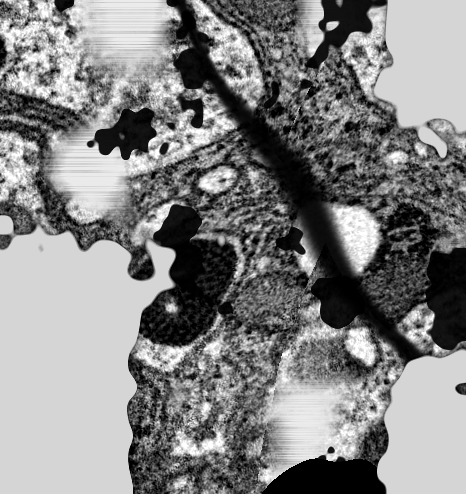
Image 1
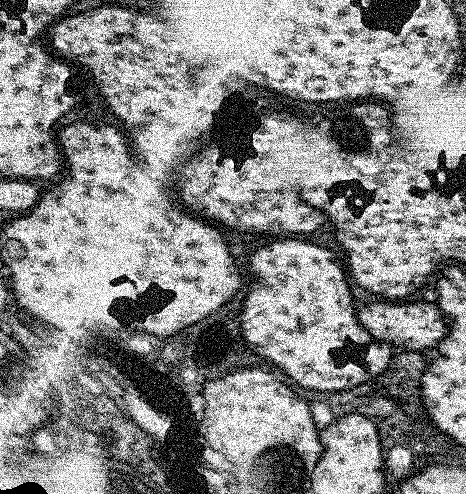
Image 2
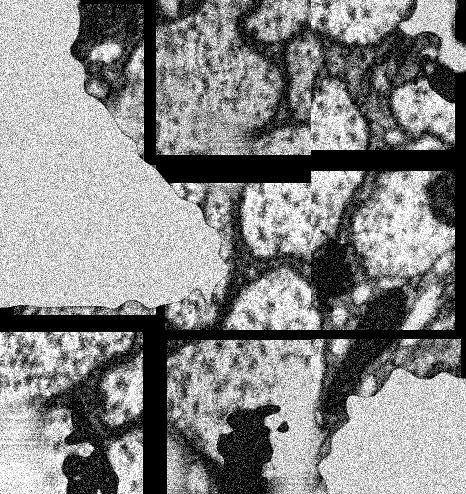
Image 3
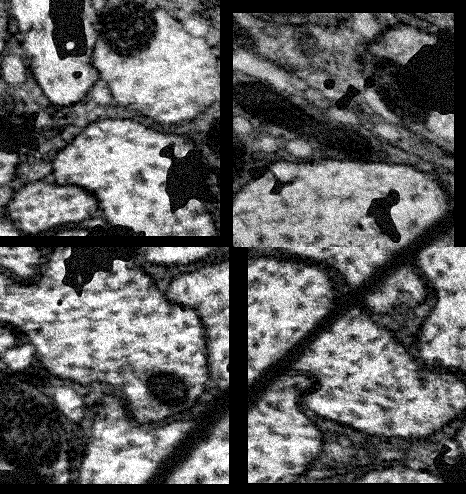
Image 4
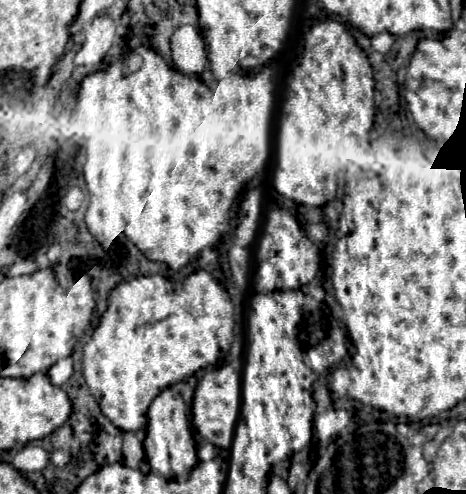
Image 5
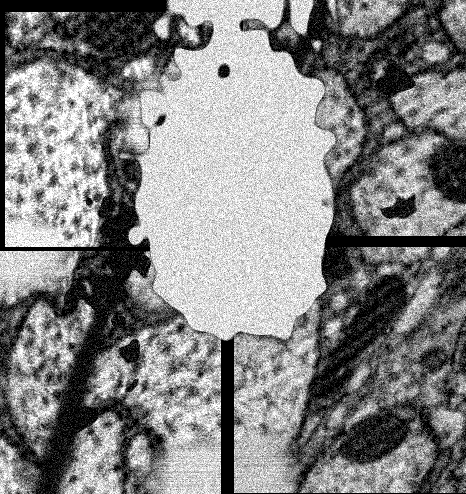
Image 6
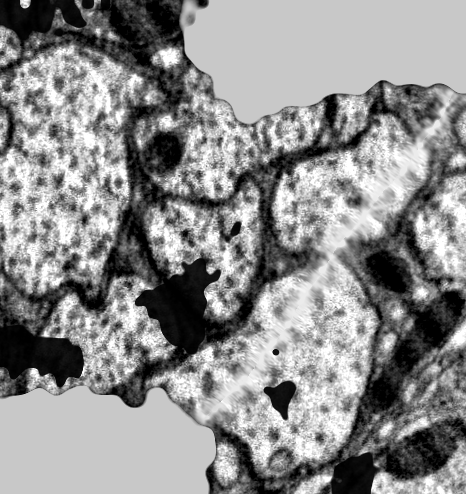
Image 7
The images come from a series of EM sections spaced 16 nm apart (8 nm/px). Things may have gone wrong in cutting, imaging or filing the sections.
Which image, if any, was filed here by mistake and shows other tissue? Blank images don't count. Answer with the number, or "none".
1

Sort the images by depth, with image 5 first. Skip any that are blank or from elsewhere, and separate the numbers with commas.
5, 2, 7, 4, 6, 3

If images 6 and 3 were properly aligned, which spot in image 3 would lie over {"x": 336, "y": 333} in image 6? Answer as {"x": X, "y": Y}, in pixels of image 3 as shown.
{"x": 342, "y": 349}

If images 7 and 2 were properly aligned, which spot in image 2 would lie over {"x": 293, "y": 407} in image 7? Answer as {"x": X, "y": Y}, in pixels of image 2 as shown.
{"x": 69, "y": 263}

